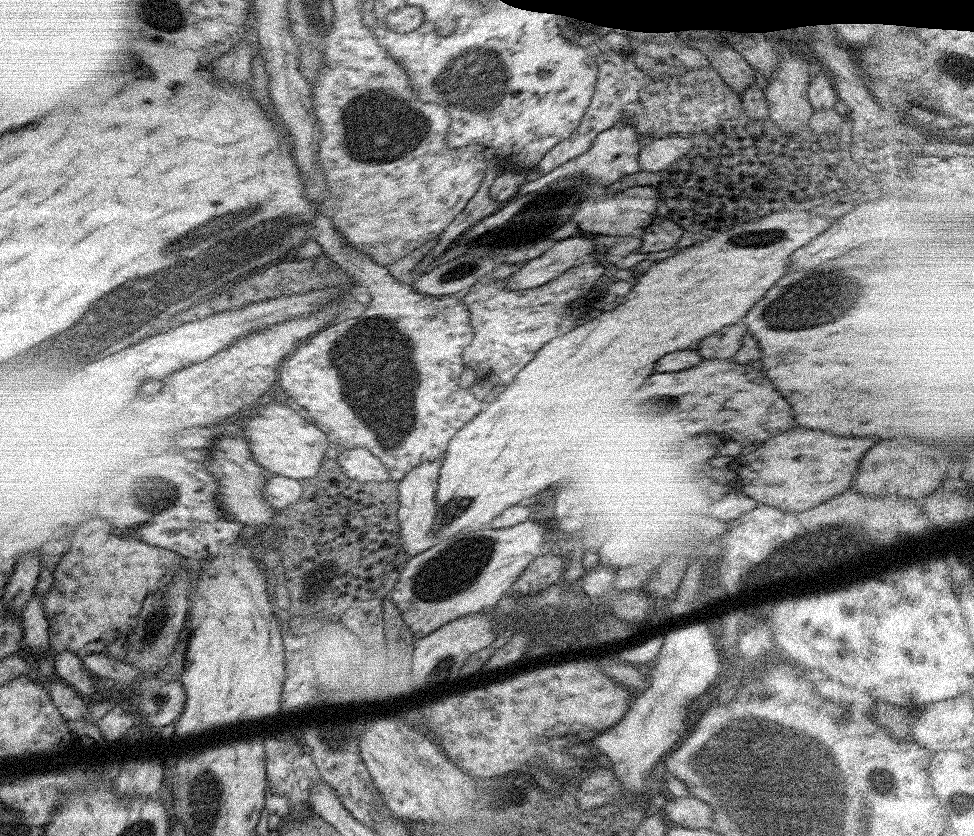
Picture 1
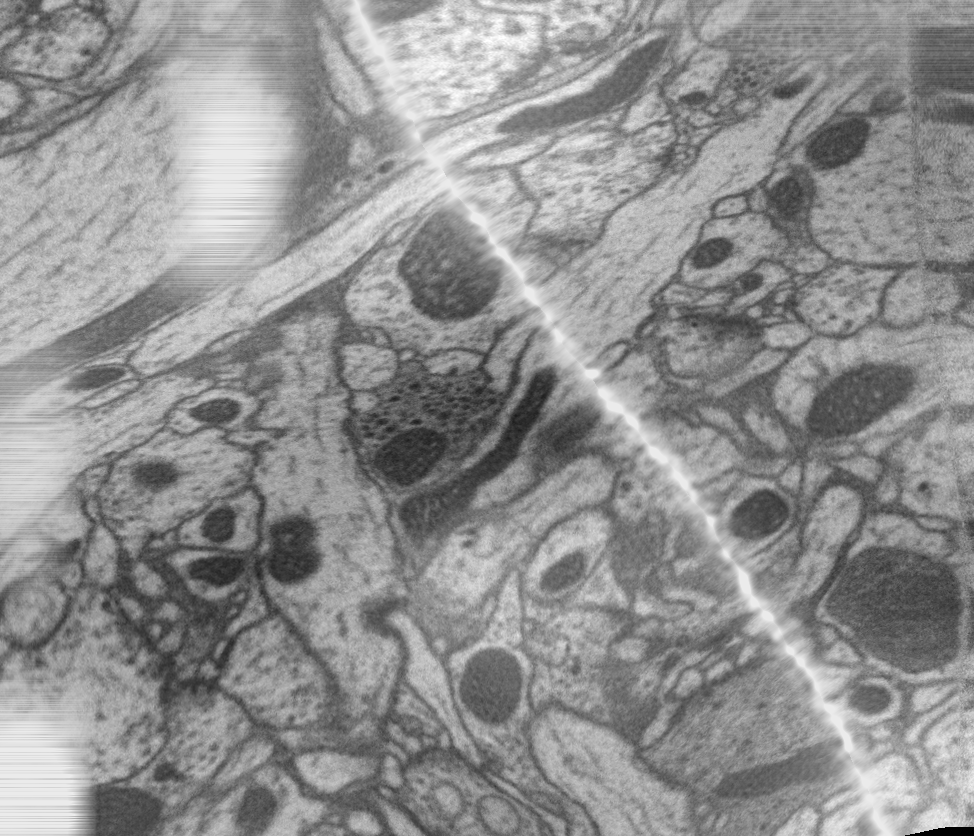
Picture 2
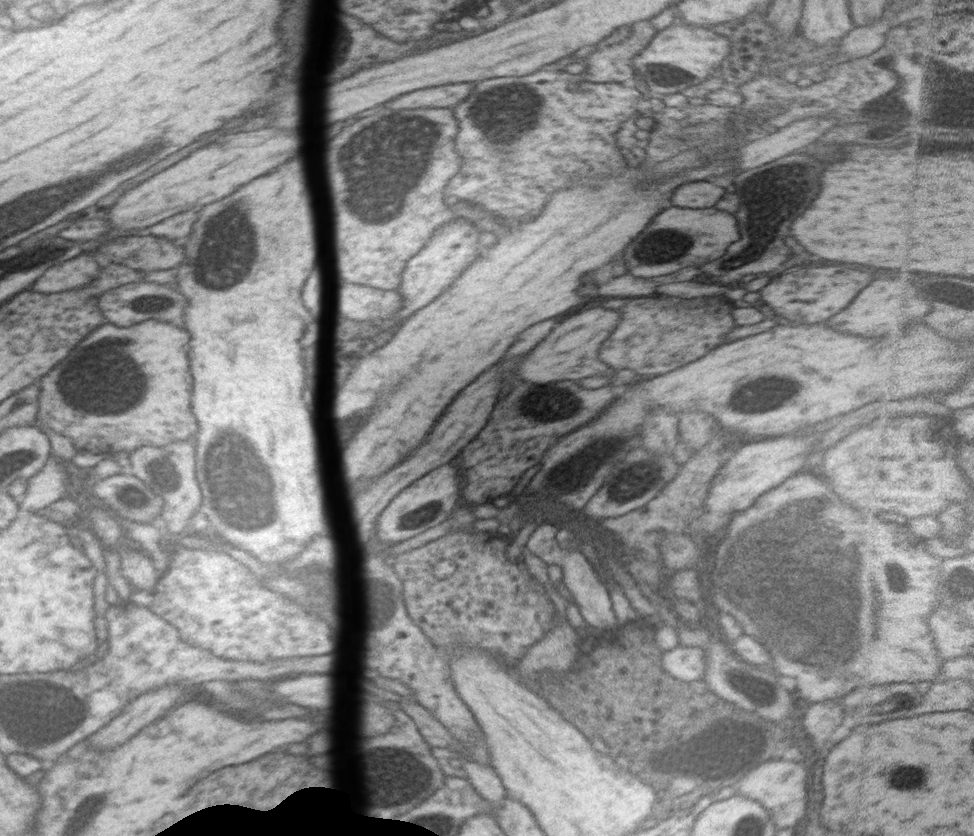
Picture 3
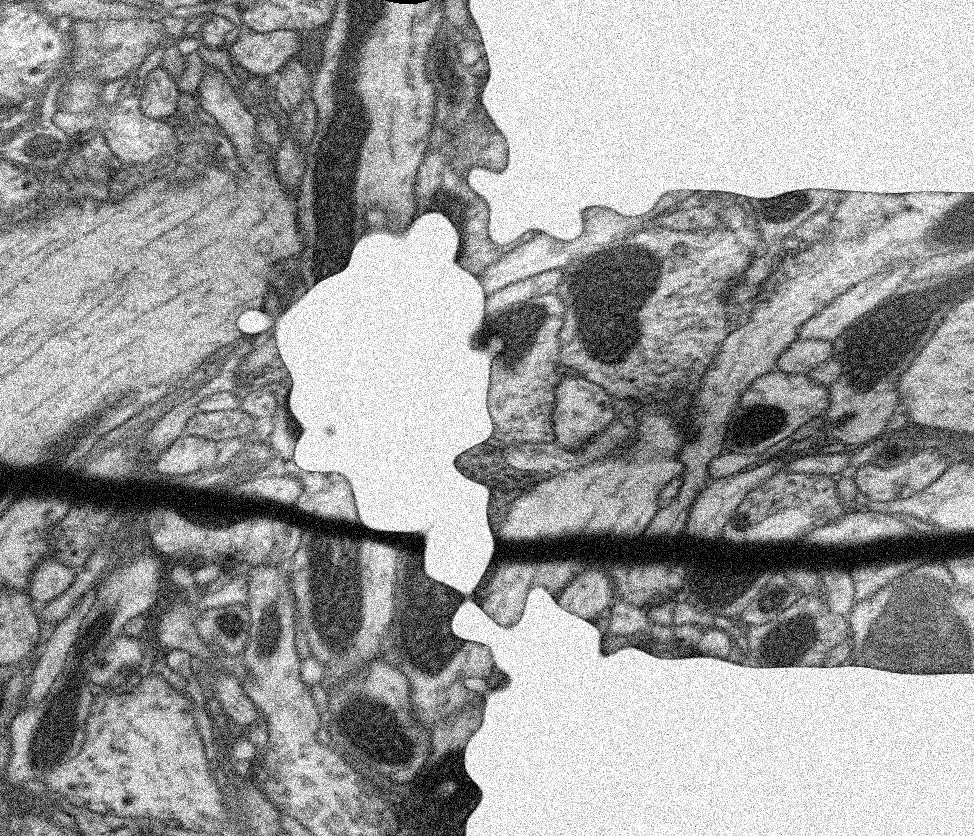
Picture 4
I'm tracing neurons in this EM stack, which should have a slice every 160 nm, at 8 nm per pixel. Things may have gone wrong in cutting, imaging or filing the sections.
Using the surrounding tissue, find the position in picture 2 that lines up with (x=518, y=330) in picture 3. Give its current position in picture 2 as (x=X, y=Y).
(x=602, y=354)

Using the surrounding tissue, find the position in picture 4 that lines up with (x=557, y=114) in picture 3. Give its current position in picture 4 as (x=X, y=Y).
(x=662, y=274)

